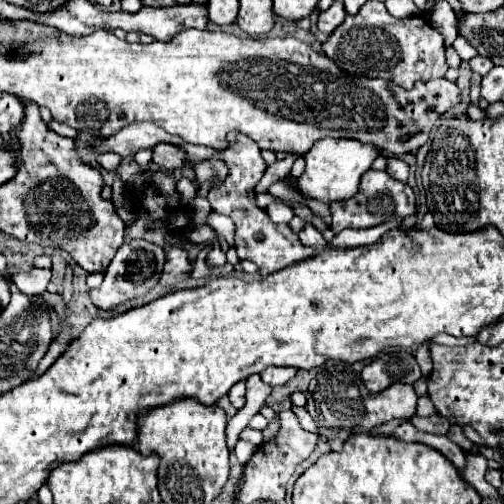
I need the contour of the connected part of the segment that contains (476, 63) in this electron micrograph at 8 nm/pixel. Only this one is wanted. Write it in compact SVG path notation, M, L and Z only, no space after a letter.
M481 55L473 57L473 59L469 61L469 65L471 65L471 69L473 69L475 73L479 73L479 75L487 75L487 73L489 73L489 69L493 67L491 59L487 59L487 57L481 57Z

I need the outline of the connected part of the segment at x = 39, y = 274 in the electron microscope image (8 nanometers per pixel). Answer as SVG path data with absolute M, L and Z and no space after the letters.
M33 267L35 271L21 271L21 273L15 273L12 275L12 280L17 289L23 293L23 295L39 295L39 293L45 293L45 289L51 281L52 272L49 269L39 269L39 267Z

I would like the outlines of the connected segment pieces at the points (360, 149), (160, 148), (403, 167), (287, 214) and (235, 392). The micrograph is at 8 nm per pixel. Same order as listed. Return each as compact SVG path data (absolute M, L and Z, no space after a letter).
M325 137L325 139L317 141L311 147L309 153L305 153L307 169L299 177L299 189L307 197L319 199L323 203L349 199L349 197L353 197L357 193L361 175L367 169L371 169L377 155L379 155L379 151L371 143L359 143L355 139L331 139L331 137Z
M157 143L157 147L153 147L153 165L161 167L161 169L181 169L185 155L179 147L169 145L169 143Z
M391 157L389 159L389 165L387 165L387 173L391 173L391 177L401 182L407 182L409 177L409 165L399 159L399 157Z
M274 202L266 209L269 217L275 223L289 223L294 217L292 209L282 202Z
M245 381L235 383L235 385L231 387L231 391L229 391L229 399L231 399L231 403L233 403L235 409L241 409L241 407L245 405Z

